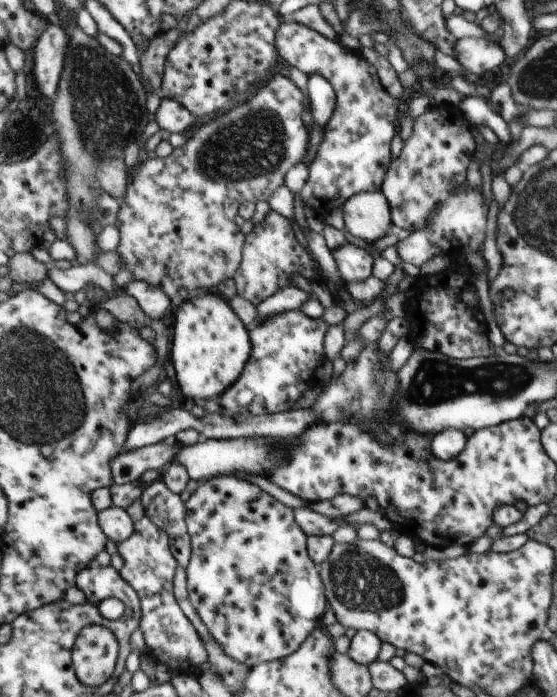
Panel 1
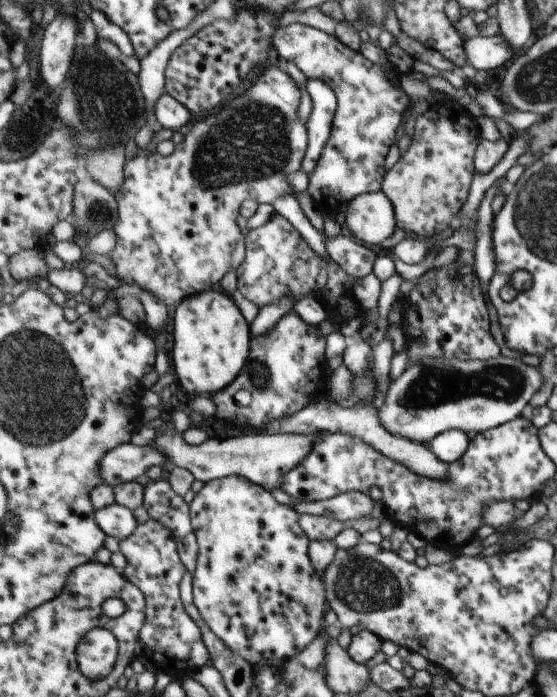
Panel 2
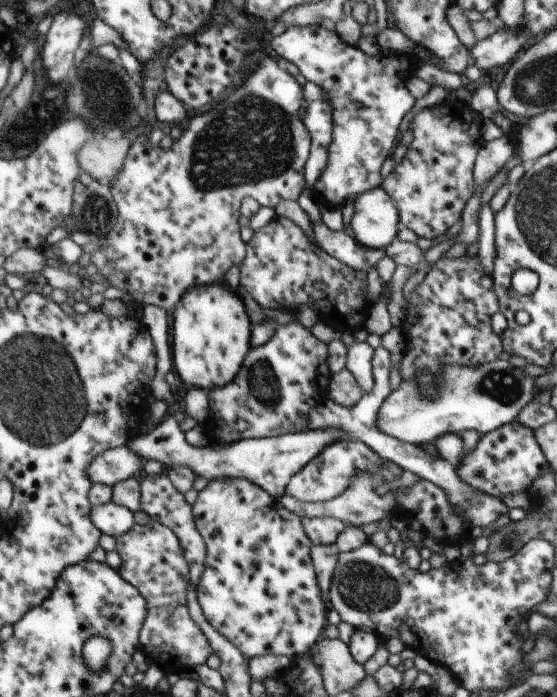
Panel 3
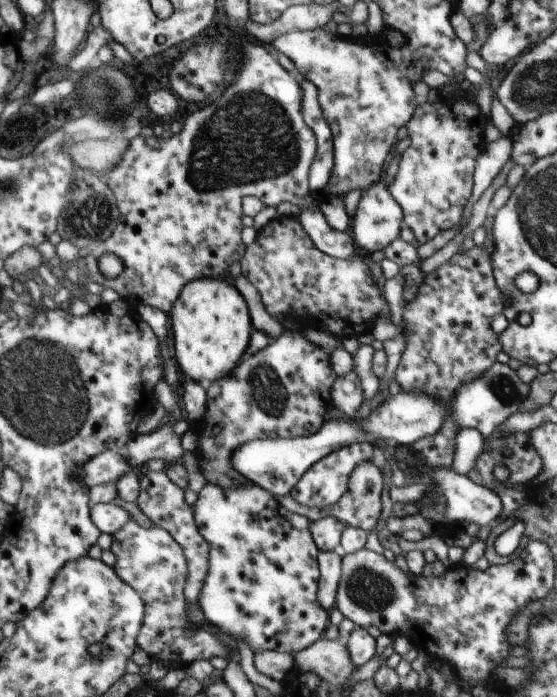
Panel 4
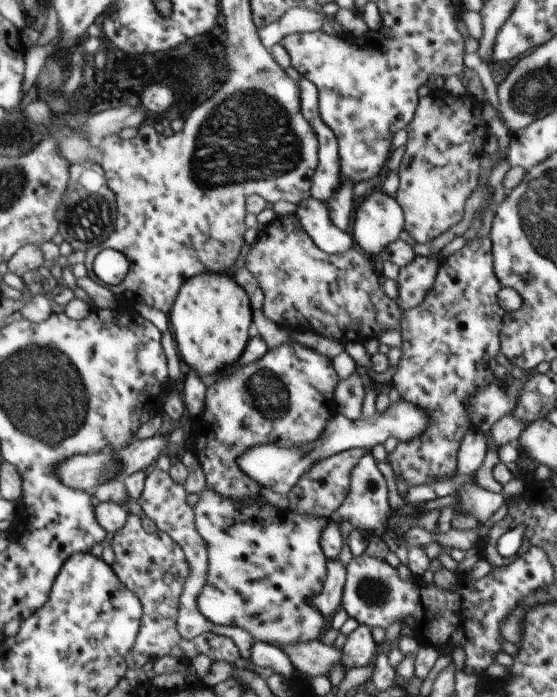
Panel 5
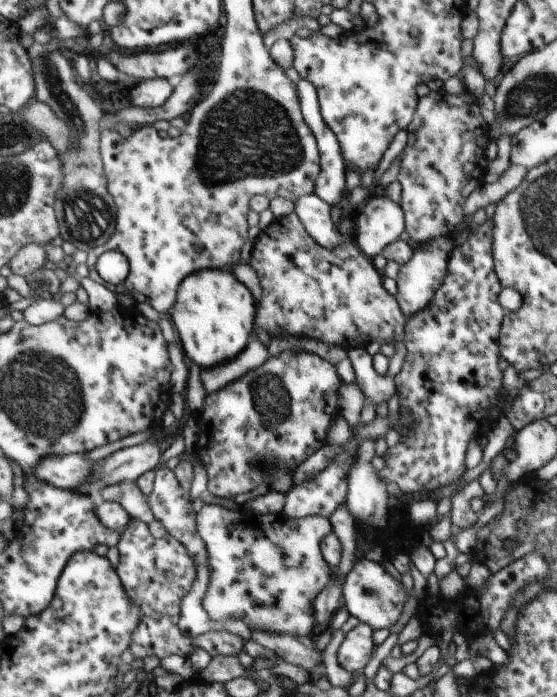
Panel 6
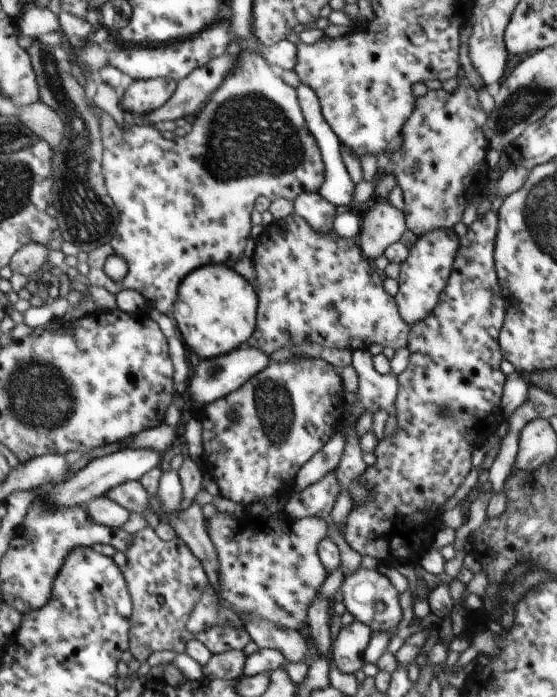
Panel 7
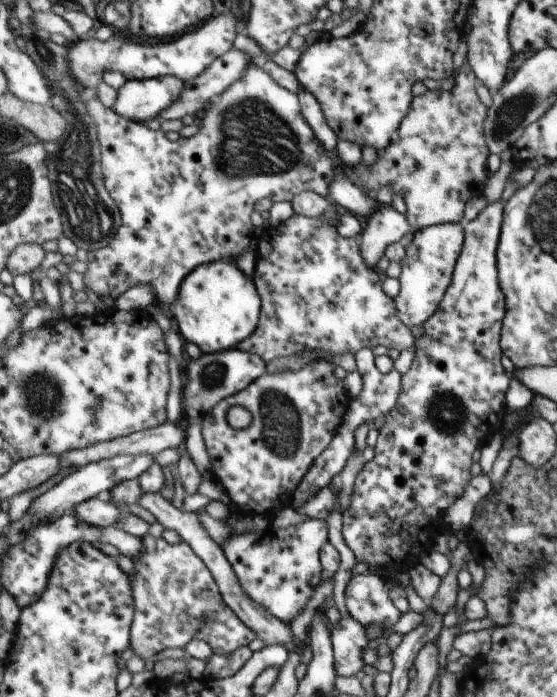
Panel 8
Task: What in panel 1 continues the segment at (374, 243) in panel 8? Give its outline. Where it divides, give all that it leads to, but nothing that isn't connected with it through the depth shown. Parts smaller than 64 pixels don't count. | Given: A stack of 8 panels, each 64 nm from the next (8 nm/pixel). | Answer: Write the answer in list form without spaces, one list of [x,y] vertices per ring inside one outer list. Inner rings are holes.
[[[359,192],[342,207],[345,230],[370,245],[386,236],[392,224],[390,206],[382,192]]]

